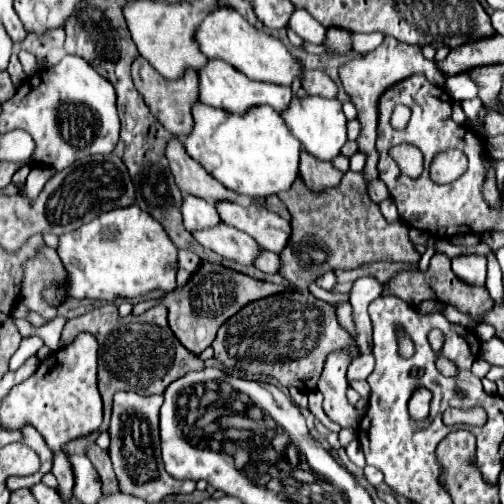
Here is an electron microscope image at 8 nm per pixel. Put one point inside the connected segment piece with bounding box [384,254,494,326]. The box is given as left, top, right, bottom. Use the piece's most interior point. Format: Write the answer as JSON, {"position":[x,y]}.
{"position":[439,282]}

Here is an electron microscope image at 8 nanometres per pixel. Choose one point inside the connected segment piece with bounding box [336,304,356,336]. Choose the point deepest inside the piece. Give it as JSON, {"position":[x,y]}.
{"position":[344,312]}

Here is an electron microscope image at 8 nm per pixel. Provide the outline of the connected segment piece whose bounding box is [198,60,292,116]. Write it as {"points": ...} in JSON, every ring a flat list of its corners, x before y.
{"points":[[210,60,202,70,200,70,200,102,212,106,212,108,224,108,226,112,238,112,242,116,248,112,248,108,254,108,258,104,268,104,276,112,284,112,292,100,292,90,288,86,278,86,278,84,268,84,268,82,254,82,248,80,242,72,232,68,230,64,222,60]]}

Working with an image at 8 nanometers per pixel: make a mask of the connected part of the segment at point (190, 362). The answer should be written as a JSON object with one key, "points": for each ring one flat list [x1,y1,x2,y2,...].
{"points":[[106,304,96,308,84,316,72,318,66,322,60,338,60,346,72,342,78,332,90,332,96,336,100,350,98,350,98,388,104,400,104,422,100,432,108,430,110,416,112,416,112,396,120,390,132,390,138,394,162,394,168,384,178,380,180,376,202,370,204,362,198,360,196,354,188,352,172,334,166,322,166,308,162,304,150,308,140,316,126,316,120,318,114,304]]}

